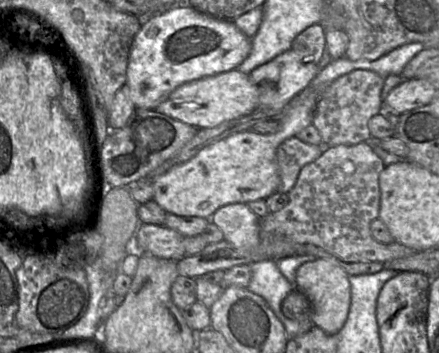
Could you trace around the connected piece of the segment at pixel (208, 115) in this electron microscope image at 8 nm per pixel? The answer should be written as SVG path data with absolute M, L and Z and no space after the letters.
M236 69L184 83L173 90L155 108L159 113L194 126L216 127L226 121L248 116L258 109L258 90L248 74Z

